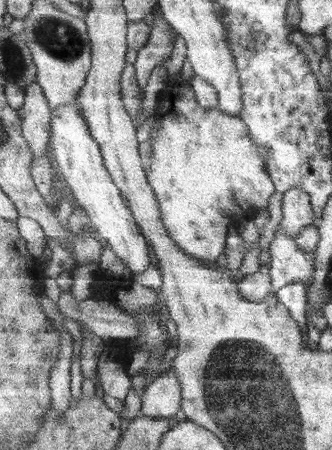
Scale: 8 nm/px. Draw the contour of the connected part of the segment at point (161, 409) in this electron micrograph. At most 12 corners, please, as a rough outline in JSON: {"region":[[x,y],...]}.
{"region":[[174,369],[142,393],[141,416],[170,419],[182,410]]}

